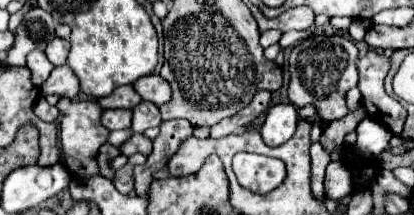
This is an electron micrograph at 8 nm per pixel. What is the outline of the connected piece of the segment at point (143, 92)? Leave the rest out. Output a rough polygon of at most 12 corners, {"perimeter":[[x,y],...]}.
{"perimeter":[[151,73],[133,89],[145,101],[163,105],[171,99],[169,83]]}

